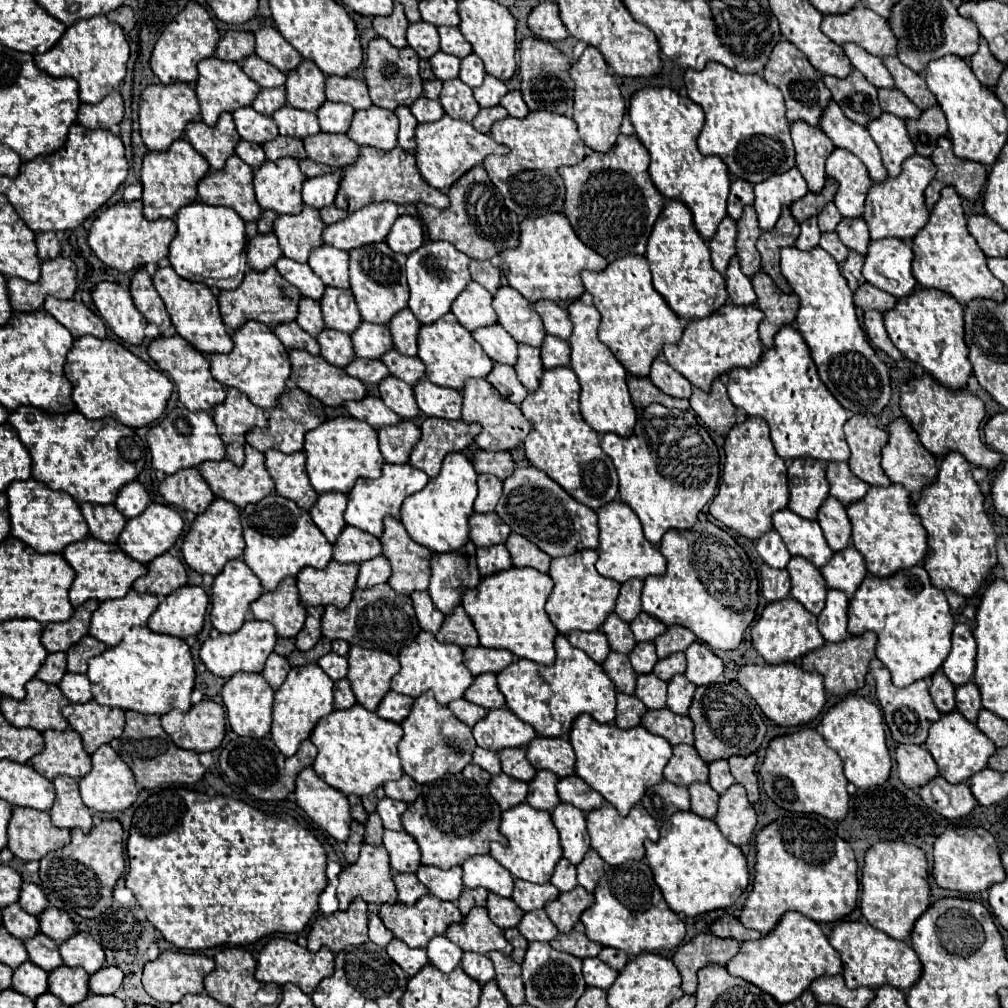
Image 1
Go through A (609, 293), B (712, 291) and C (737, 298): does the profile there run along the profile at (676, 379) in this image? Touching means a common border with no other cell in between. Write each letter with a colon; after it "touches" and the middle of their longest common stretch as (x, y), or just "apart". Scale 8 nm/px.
A: touches (651, 364)
B: apart
C: apart

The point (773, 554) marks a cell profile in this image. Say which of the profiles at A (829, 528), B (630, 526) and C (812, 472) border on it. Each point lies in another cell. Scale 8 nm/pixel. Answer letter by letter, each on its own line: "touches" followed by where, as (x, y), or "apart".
A: apart
B: apart
C: apart

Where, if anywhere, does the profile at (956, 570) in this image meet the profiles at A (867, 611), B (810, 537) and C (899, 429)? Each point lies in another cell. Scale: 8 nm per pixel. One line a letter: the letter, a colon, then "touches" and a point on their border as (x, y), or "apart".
A: touches (931, 581)
B: apart
C: touches (932, 480)

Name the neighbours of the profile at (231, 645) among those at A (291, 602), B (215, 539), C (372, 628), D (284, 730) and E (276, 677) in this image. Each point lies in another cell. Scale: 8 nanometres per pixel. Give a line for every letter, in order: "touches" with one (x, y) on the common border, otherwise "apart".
A: touches (267, 622)
B: apart
C: apart
D: apart
E: touches (265, 661)

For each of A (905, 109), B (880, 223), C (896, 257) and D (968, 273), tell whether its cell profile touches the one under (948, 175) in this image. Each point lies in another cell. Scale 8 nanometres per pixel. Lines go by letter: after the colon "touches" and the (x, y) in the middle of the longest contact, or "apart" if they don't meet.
A: apart
B: touches (929, 183)
C: apart
D: touches (942, 188)

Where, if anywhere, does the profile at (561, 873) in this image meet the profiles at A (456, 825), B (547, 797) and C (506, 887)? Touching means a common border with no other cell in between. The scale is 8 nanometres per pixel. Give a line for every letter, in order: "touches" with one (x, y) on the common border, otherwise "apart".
A: apart
B: apart
C: apart

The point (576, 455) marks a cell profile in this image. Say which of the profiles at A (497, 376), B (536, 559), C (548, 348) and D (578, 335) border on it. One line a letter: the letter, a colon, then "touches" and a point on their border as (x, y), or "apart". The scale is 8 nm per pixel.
A: touches (524, 398)
B: apart
C: touches (556, 366)
D: touches (578, 402)

